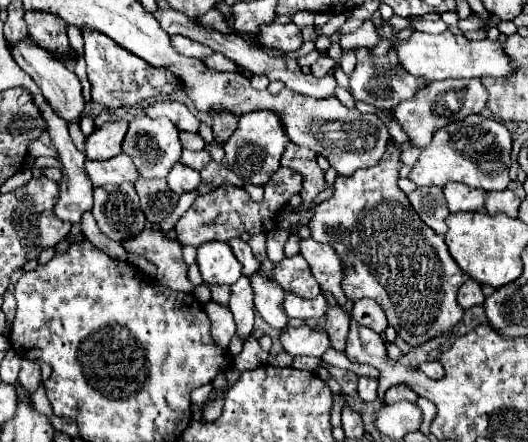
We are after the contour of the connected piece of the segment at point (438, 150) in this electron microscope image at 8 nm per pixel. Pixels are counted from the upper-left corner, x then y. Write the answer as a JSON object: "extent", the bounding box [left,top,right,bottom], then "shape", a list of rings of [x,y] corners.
{"extent":[409,114,511,190],"shape":[[[471,114],[465,120],[441,128],[433,142],[421,152],[413,166],[409,180],[417,186],[445,186],[447,182],[461,182],[481,190],[505,190],[509,186],[511,166],[511,132],[503,122]]]}

